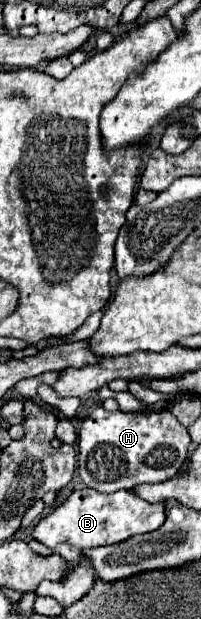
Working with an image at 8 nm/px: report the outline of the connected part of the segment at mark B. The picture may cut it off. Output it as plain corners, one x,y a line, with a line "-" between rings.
81,488
75,490
61,506
57,506
49,516
41,518
33,526
33,538
49,548
55,548
61,542
67,542
77,548
97,548
97,546
119,544
135,534
153,532
159,526
163,526
163,522
165,522
163,502
149,504
139,496
133,496
133,492
129,490
101,494
93,492
93,488

